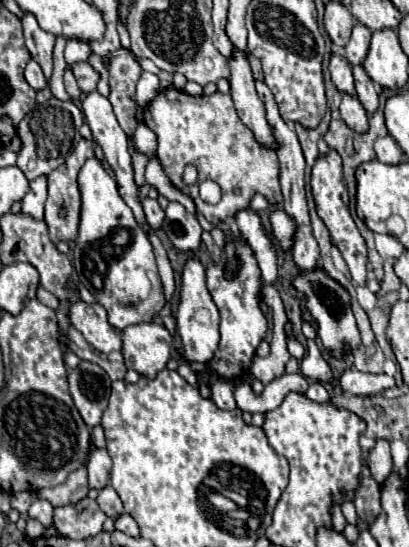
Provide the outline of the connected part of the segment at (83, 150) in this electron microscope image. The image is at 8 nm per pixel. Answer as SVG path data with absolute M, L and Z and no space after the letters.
M80 140L76 144L76 148L72 150L72 154L68 156L68 160L64 162L64 166L56 168L54 172L48 174L48 200L46 200L46 214L44 214L44 222L48 224L50 230L50 238L54 244L58 242L72 242L78 236L78 222L80 222L80 192L78 192L78 172L84 166L84 162L88 158L94 156L94 144Z

